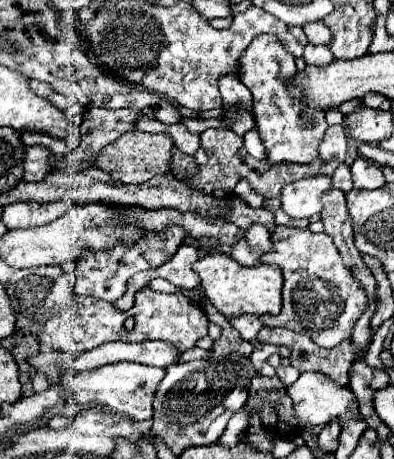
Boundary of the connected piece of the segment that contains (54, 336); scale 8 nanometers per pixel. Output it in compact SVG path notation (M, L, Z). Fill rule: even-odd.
M143 287L135 295L135 305L129 311L117 311L111 303L99 301L95 297L73 295L71 305L63 309L57 317L49 319L45 327L39 331L37 339L43 349L53 351L59 349L73 357L109 341L147 341L147 339L159 339L173 345L179 351L187 351L195 347L199 339L207 337L207 323L209 321L203 307L197 301L185 297L183 293L159 293L149 287Z

